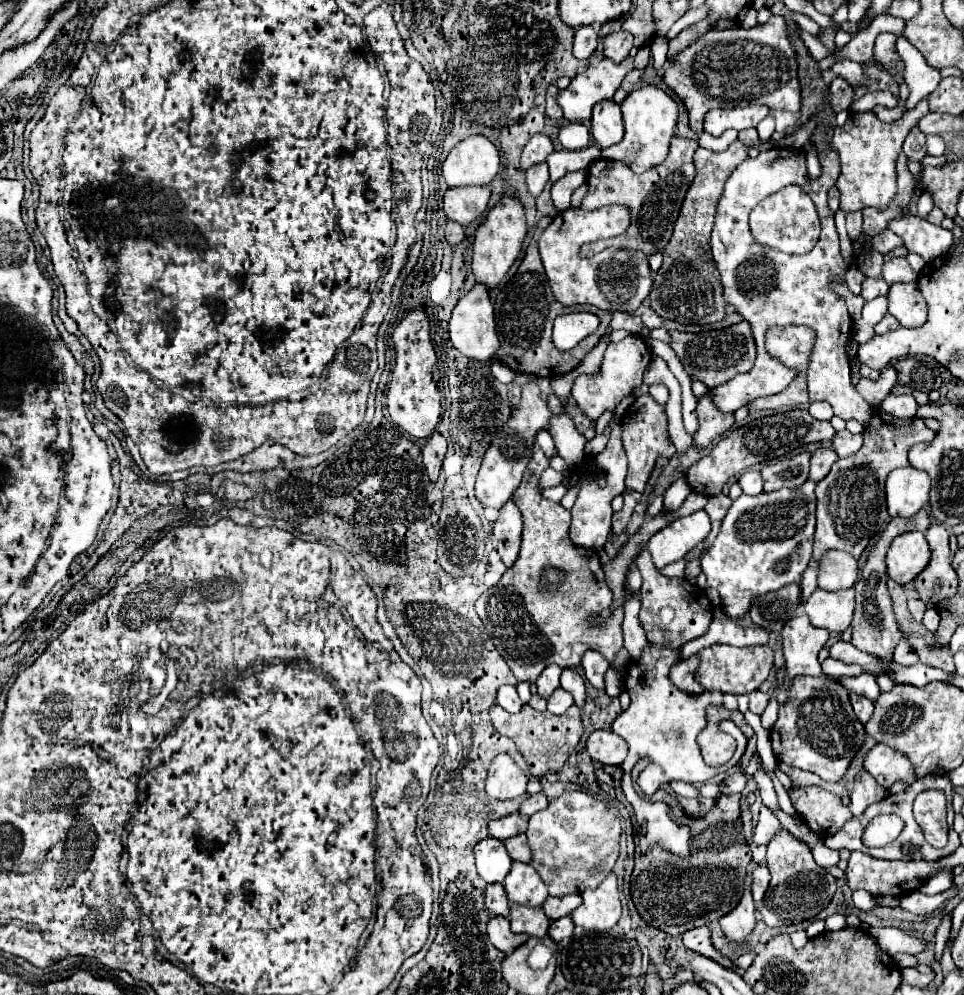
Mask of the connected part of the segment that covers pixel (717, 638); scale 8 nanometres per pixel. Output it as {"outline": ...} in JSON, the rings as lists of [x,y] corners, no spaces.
{"outline":[[[720,606],[714,608],[714,620],[708,628],[708,632],[702,638],[696,638],[688,642],[686,646],[680,646],[680,660],[688,660],[690,656],[698,654],[702,648],[708,648],[712,644],[730,644],[730,646],[756,646],[766,644],[768,634],[762,628],[756,626],[738,626],[734,624]]]}

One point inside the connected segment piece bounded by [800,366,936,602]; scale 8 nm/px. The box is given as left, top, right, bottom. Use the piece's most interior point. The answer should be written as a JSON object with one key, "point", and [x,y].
{"point":[851,500]}

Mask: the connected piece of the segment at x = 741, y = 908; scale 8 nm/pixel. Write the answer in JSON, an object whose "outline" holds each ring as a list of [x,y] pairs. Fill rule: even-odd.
{"outline":[[[746,878],[746,890],[744,890],[740,904],[730,914],[720,918],[720,928],[728,942],[744,942],[748,938],[748,934],[756,926],[754,912],[756,908],[754,908],[752,894],[750,894],[750,878]]]}

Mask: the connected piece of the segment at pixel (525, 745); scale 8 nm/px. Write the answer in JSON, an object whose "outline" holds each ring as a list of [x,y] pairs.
{"outline":[[[494,704],[490,708],[490,720],[500,734],[514,740],[518,750],[524,754],[526,764],[530,768],[530,774],[534,778],[542,778],[546,772],[560,770],[564,766],[564,762],[568,760],[570,752],[580,742],[580,736],[584,732],[582,722],[580,722],[580,708],[578,706],[572,706],[562,716],[556,716],[556,714],[550,714],[550,712],[536,712],[528,704],[524,704],[518,714],[510,714],[504,708],[500,708],[498,704]]]}

